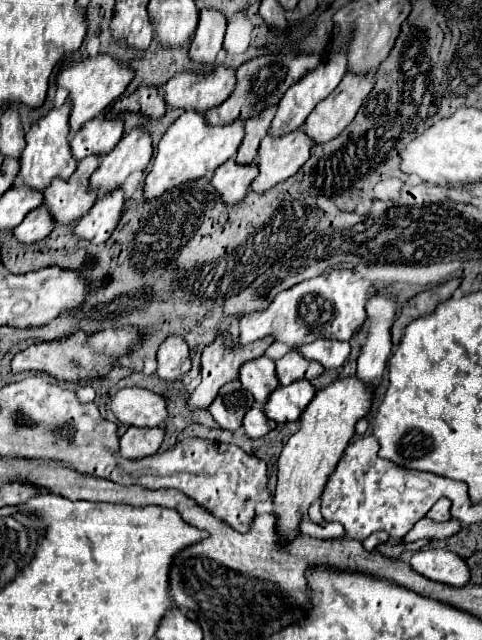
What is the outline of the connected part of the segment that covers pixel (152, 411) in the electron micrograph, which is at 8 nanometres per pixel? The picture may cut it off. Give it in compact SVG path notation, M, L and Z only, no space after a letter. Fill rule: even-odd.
M121 389L111 401L111 411L125 425L159 427L167 417L167 399L149 389Z

